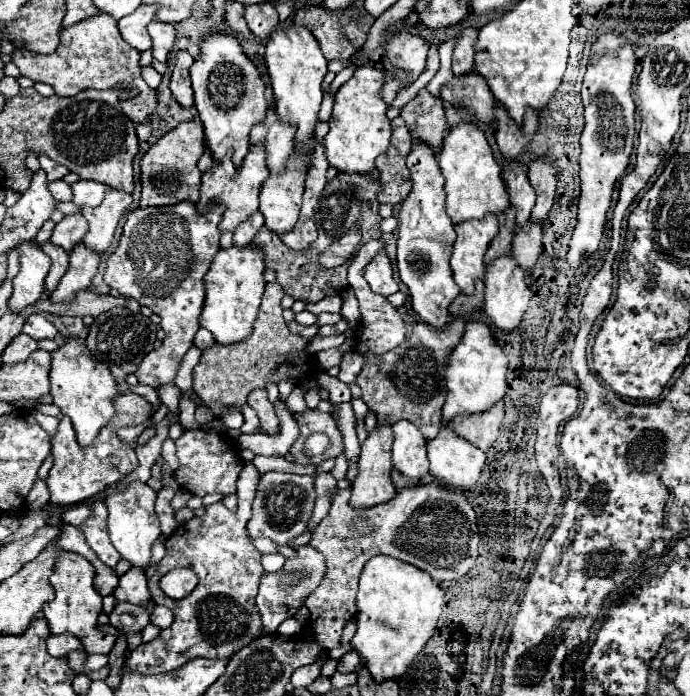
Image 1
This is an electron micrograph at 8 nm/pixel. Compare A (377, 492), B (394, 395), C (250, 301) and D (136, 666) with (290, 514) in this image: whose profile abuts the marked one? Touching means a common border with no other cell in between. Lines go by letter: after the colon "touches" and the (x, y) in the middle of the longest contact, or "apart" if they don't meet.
A: apart
B: apart
C: apart
D: touches (251, 509)

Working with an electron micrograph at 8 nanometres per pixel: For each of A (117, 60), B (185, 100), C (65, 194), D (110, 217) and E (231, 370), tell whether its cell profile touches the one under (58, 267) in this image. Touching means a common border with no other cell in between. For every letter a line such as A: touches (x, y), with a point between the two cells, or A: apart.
A: apart
B: apart
C: apart
D: apart
E: apart

